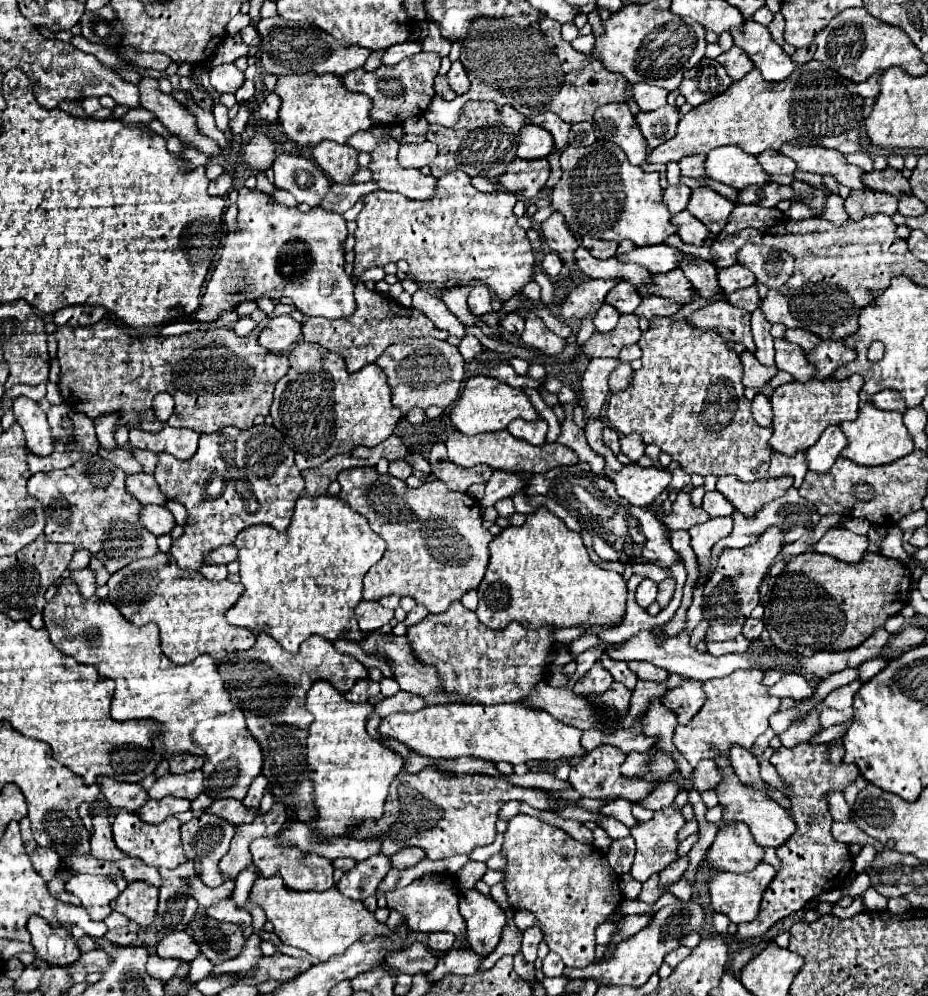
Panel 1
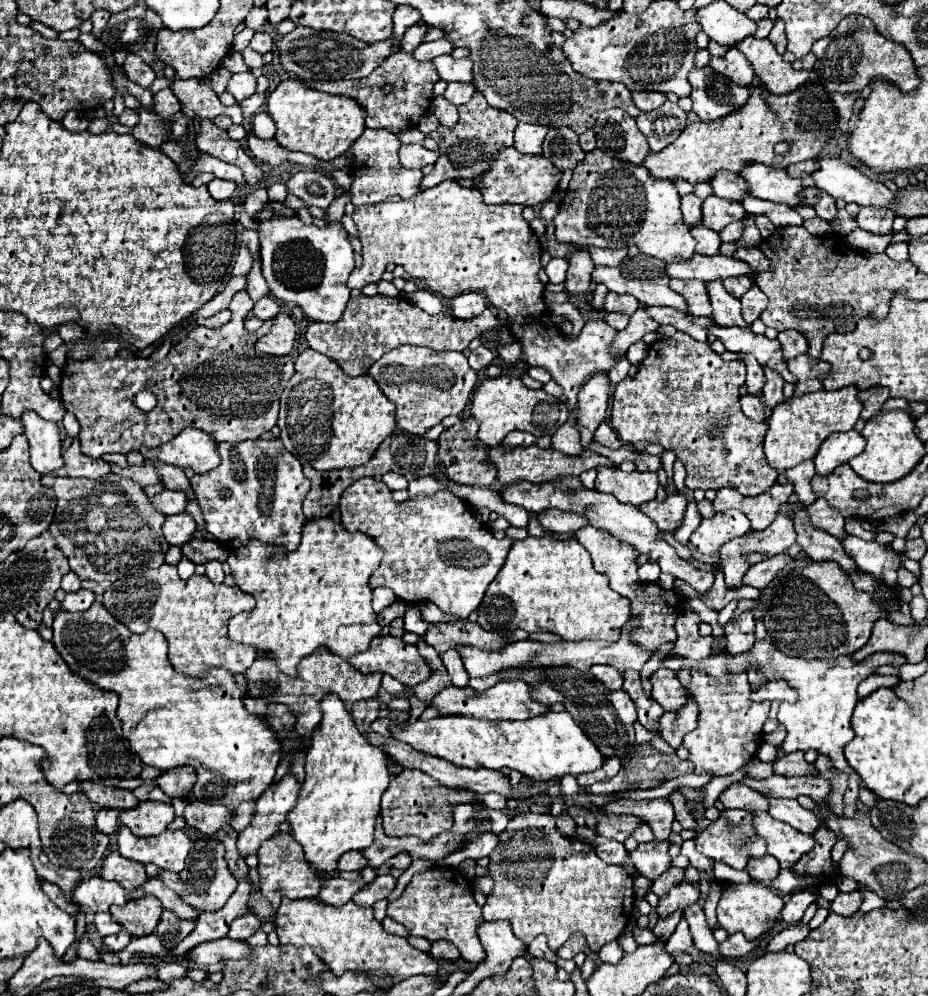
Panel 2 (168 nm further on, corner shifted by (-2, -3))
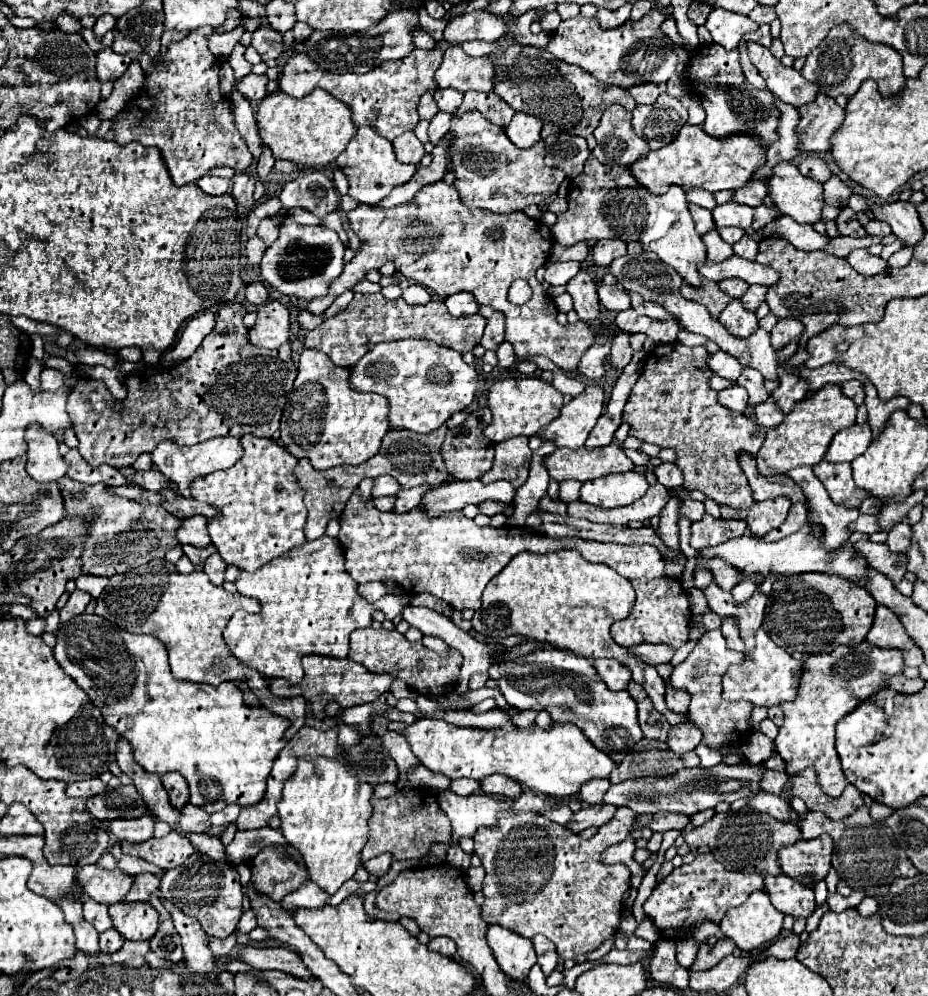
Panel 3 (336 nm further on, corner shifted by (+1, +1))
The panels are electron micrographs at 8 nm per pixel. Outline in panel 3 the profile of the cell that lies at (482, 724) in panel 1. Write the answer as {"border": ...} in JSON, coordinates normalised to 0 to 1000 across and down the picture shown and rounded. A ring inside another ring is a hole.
{"border":[[[450,722],[448,726],[438,730],[438,742],[440,742],[446,758],[453,762],[453,766],[459,772],[463,772],[466,776],[481,778],[483,782],[506,780],[513,784],[517,784],[519,780],[526,780],[530,776],[539,776],[539,778],[545,778],[545,780],[571,790],[578,796],[588,796],[588,798],[597,798],[597,800],[623,798],[625,790],[629,786],[634,786],[638,782],[655,782],[657,776],[666,770],[666,766],[662,766],[655,758],[651,758],[649,754],[642,754],[642,750],[616,726],[610,726],[610,728],[599,726],[599,728],[595,728],[593,734],[586,734],[582,730],[575,730],[569,734],[565,734],[565,732],[522,734],[522,732],[506,732],[506,730],[489,730],[474,722]]]}

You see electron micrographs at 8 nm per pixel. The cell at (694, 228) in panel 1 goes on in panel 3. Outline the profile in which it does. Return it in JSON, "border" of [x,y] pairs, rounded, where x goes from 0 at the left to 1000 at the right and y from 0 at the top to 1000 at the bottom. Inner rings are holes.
{"border":[[[772,232],[761,234],[756,240],[759,240],[761,248],[763,248],[763,260],[765,260],[765,262],[778,264],[778,262],[787,260],[787,256],[791,256],[789,246],[782,246],[782,244],[776,240],[776,236],[774,236]]]}

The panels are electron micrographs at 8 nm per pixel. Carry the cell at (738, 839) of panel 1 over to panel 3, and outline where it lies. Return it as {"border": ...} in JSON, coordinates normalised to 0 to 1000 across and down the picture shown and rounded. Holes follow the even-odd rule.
{"border":[[[823,877],[823,885],[825,885],[825,895],[832,903],[832,909],[845,917],[845,919],[853,919],[856,923],[860,921],[873,921],[879,913],[879,905],[877,905],[877,895],[873,891],[866,891],[860,883],[847,881],[847,879],[825,879]]]}

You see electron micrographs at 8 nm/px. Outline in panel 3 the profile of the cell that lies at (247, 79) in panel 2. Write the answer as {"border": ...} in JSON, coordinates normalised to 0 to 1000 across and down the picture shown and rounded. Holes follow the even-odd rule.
{"border":[[[265,75],[259,83],[256,83],[256,89],[259,93],[269,99],[269,101],[278,101],[278,99],[284,99],[289,95],[287,91],[287,83],[289,83],[289,77],[287,75]]]}

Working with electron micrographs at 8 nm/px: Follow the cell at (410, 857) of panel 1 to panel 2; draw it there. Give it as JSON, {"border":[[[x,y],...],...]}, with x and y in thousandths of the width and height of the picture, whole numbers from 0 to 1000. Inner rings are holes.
{"border":[[[430,856],[430,858],[426,858],[423,862],[419,862],[419,864],[415,864],[408,872],[406,872],[406,877],[408,879],[423,879],[423,881],[430,881],[441,868],[443,868],[443,864],[445,864],[445,860],[441,858],[441,856]]]}

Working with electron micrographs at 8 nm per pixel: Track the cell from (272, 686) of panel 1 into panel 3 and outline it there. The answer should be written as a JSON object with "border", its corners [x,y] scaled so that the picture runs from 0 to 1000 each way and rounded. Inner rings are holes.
{"border":[[[330,658],[325,662],[325,668],[328,668],[328,682],[323,688],[315,688],[308,682],[295,682],[291,684],[291,694],[302,702],[328,700],[330,704],[334,704],[341,722],[351,720],[349,710],[356,704],[362,704],[369,712],[390,708],[390,706],[401,706],[412,696],[420,694],[420,688],[425,684],[425,678],[403,678],[394,674],[394,670],[390,670],[388,666],[381,666],[379,662],[356,662],[356,660],[345,660],[345,658]]]}

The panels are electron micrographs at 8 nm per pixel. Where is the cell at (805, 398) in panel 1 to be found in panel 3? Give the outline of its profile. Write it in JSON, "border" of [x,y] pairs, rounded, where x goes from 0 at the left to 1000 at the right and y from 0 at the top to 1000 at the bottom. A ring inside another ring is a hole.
{"border":[[[903,387],[886,389],[879,397],[869,399],[862,405],[858,405],[856,413],[845,419],[841,429],[830,431],[825,435],[825,441],[815,457],[817,475],[823,479],[847,477],[847,473],[862,469],[862,467],[871,467],[871,469],[881,467],[890,457],[897,437],[920,427],[920,425],[922,425],[920,403],[914,401],[912,397],[907,397]]]}

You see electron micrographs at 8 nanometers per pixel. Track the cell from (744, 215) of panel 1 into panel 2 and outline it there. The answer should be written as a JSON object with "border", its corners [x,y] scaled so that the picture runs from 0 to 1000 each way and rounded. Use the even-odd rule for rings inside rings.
{"border":[[[796,220],[796,222],[792,222],[792,224],[786,224],[775,236],[777,236],[777,240],[779,242],[794,242],[796,238],[798,238],[798,234],[801,234],[801,228],[803,228],[803,220]]]}

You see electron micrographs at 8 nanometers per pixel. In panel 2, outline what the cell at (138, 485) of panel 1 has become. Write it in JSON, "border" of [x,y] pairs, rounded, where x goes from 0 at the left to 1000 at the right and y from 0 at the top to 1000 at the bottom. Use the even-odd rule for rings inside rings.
{"border":[[[176,491],[173,495],[161,499],[165,509],[169,513],[173,513],[176,517],[189,517],[189,515],[197,515],[199,507],[202,507],[202,497],[197,493],[182,493]]]}

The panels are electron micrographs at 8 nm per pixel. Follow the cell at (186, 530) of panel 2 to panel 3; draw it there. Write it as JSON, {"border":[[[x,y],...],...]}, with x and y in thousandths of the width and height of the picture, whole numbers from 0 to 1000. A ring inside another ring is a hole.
{"border":[[[209,517],[200,523],[196,523],[196,529],[192,531],[190,539],[196,547],[200,547],[200,545],[209,547],[209,549],[228,547],[228,541],[226,541],[226,535],[222,529],[222,519],[218,519],[218,517]]]}

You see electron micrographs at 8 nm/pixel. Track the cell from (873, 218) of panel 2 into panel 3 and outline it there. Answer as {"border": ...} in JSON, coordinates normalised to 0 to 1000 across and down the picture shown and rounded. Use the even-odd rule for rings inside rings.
{"border":[[[938,222],[935,226],[933,226],[933,232],[935,232],[935,236],[944,236],[944,238],[955,238],[955,236],[959,236],[961,232],[959,232],[959,228],[955,226],[955,224],[950,224],[950,222]]]}

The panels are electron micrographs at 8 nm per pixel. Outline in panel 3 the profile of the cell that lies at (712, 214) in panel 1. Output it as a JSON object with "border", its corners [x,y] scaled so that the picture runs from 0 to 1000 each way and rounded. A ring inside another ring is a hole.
{"border":[[[787,202],[782,206],[774,206],[767,212],[767,216],[769,216],[772,228],[797,228],[797,230],[806,232],[808,224],[813,220],[813,210]]]}

